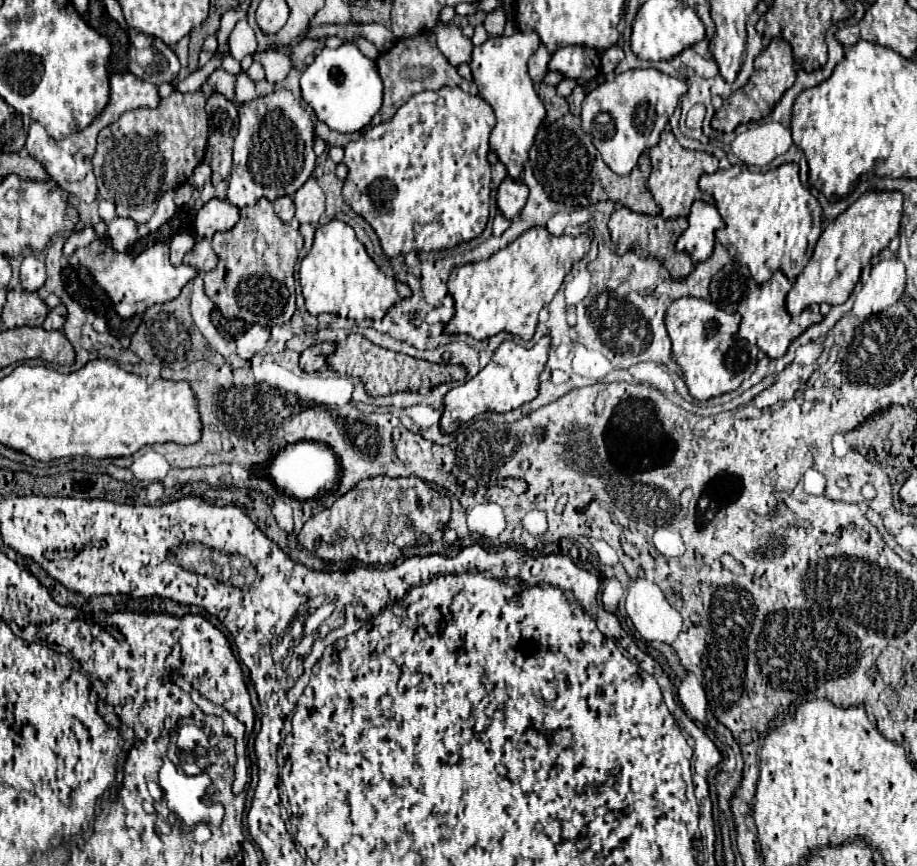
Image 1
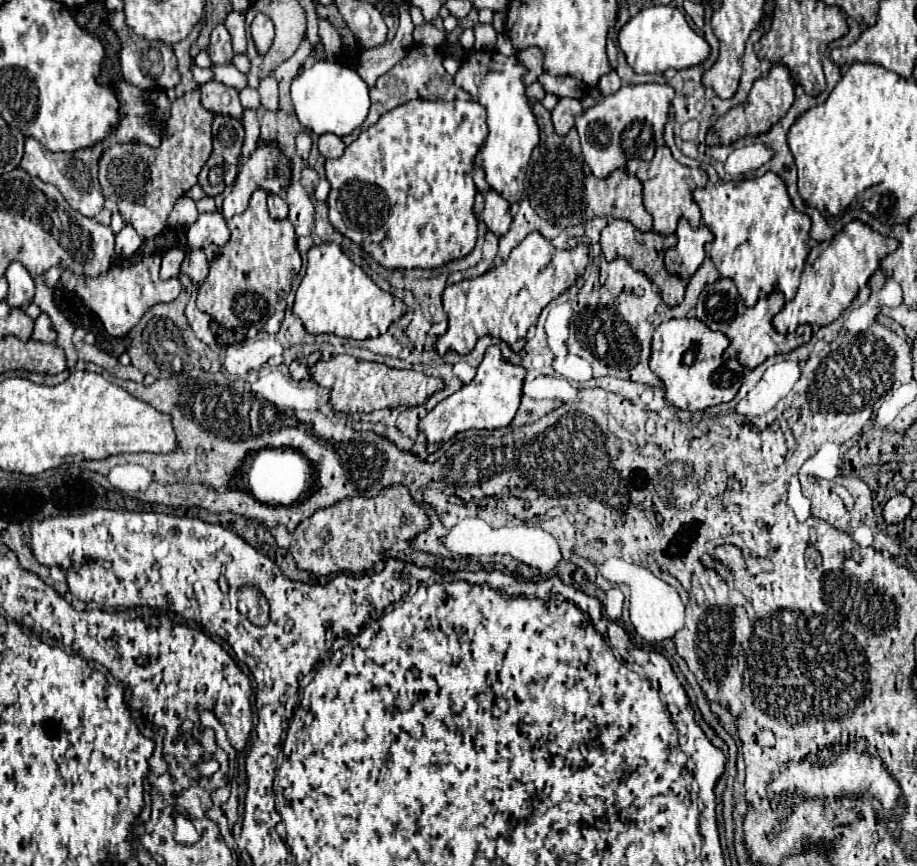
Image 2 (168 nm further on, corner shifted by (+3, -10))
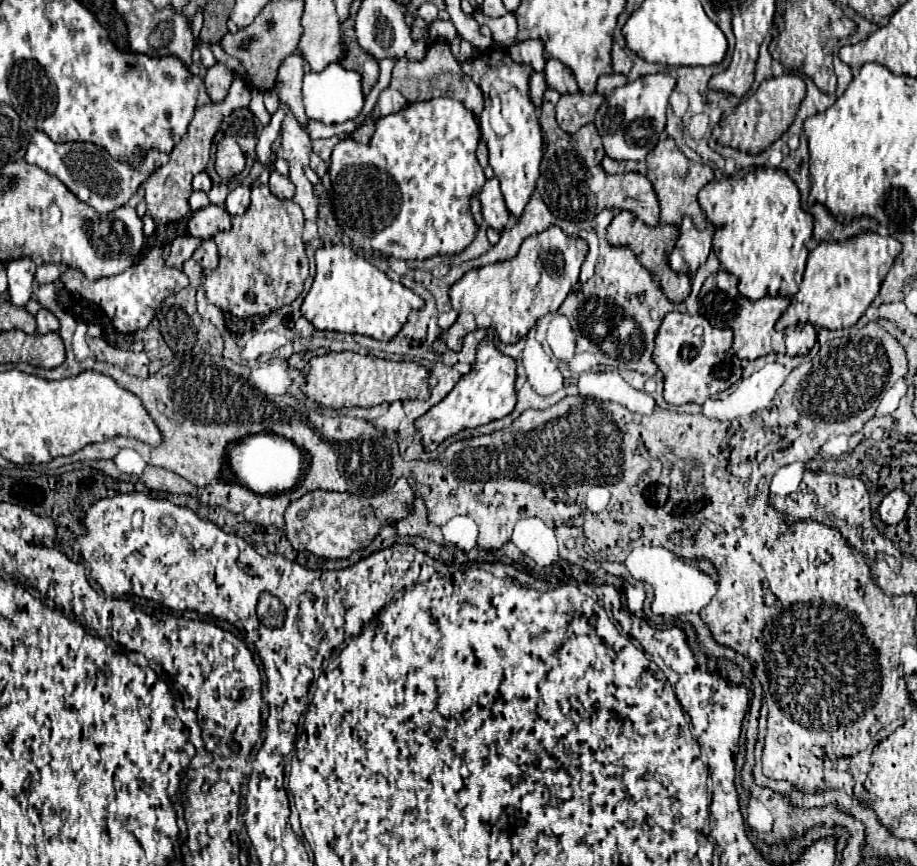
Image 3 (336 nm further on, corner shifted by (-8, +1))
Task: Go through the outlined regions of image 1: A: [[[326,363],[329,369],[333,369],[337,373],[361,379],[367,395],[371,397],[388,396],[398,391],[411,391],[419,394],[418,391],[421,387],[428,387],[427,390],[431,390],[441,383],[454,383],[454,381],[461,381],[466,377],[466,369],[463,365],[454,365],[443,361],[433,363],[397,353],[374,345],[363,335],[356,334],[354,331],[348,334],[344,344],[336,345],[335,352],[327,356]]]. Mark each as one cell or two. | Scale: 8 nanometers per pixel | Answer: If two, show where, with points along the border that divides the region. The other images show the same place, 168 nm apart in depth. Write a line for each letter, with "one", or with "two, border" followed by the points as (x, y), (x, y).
A: one

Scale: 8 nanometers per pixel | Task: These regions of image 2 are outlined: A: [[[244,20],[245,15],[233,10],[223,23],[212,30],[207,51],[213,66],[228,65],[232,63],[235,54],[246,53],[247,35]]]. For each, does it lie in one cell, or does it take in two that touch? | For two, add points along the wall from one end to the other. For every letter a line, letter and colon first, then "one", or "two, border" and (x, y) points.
A: two, border (223, 23), (230, 37), (232, 50), (235, 53)

